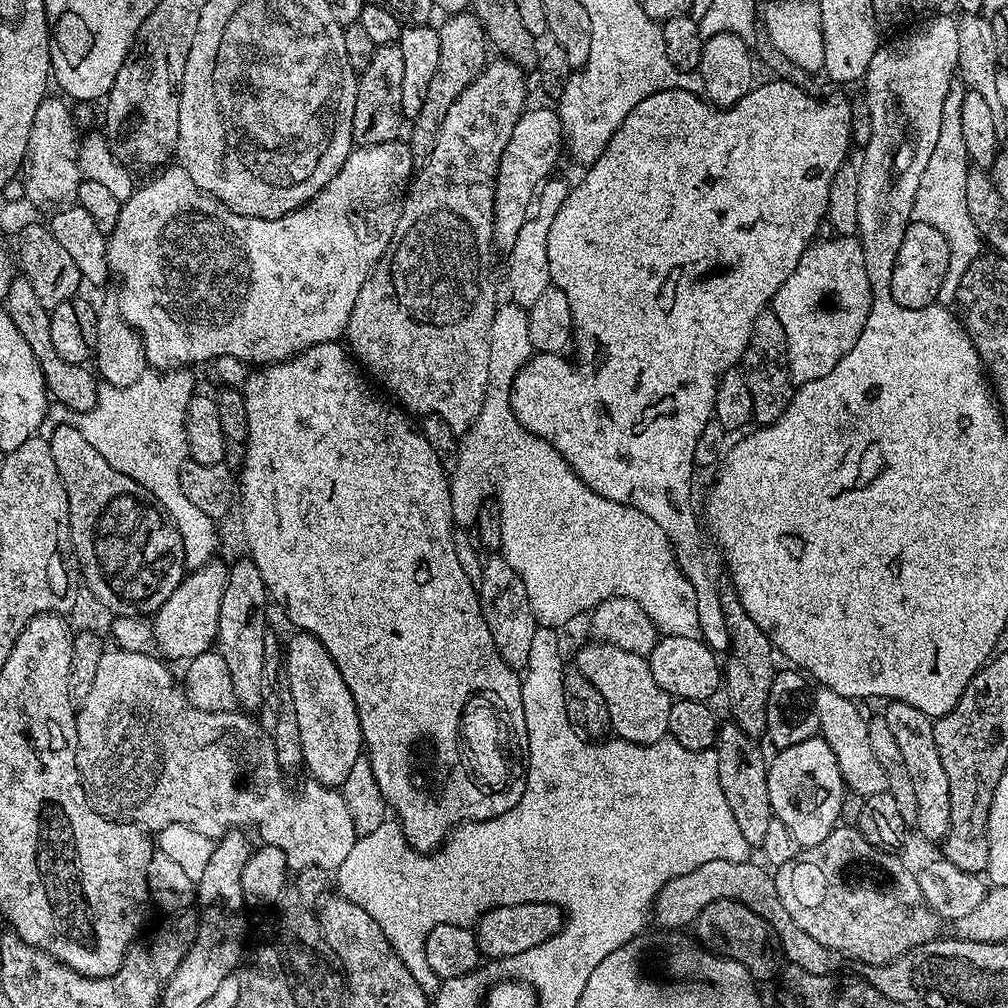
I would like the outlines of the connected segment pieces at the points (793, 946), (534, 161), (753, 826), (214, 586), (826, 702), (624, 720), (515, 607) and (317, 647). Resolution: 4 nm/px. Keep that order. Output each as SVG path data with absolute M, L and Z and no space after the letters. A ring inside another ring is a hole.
M751 859L742 862L721 860L706 862L703 866L698 866L698 870L690 870L690 874L682 874L666 882L666 886L662 886L662 890L652 901L651 919L654 924L656 920L658 927L668 928L664 930L684 930L680 928L686 927L687 924L688 927L695 925L698 914L703 908L710 906L710 902L723 900L738 902L746 906L746 910L754 910L754 914L758 914L758 918L762 918L762 922L770 926L770 930L776 935L776 940L780 944L783 959L791 967L801 968L819 976L835 973L836 967L842 963L841 957L824 948L820 942L814 942L814 938L810 938L804 930L798 930L798 926L794 926L794 918L786 914L786 906L782 906L782 898L778 898L773 873L763 863L752 863Z
M529 107L514 124L496 175L494 194L494 243L501 253L511 253L514 242L518 242L518 233L534 207L536 193L540 191L540 185L555 173L552 171L560 160L560 151L563 153L565 148L564 127L555 107Z
M725 722L719 725L716 734L715 753L718 758L718 782L722 782L722 794L726 794L726 802L734 813L734 822L738 822L738 830L742 830L742 838L750 846L758 846L766 835L766 829L774 819L768 798L768 764L766 756L760 753L755 739L746 734L738 725Z
M209 562L201 568L191 569L178 586L178 590L174 590L174 594L170 594L170 598L166 598L166 602L162 602L162 606L154 613L150 627L155 651L161 657L169 661L187 662L198 654L213 651L217 643L218 616L229 570L227 563L216 563Z
M817 687L812 704L816 707L816 717L820 723L819 735L823 736L834 752L834 762L838 764L845 789L863 797L886 792L886 775L873 757L869 745L868 720L856 709L859 708L857 701L848 700L842 694L834 694L834 690L829 688Z
M599 642L591 643L586 645L585 648L577 650L574 666L580 671L582 678L589 680L594 686L594 690L598 690L598 694L602 694L602 702L606 702L606 710L610 710L612 732L619 739L629 740L631 744L653 744L665 739L668 736L670 706L673 697L668 696L666 690L662 690L662 686L658 686L654 682L647 659L634 654L630 650L622 650L618 646L610 646Z
M492 554L488 556L484 569L478 576L478 591L482 618L486 618L486 626L490 626L490 634L494 638L494 646L498 646L498 654L509 666L522 670L530 658L530 646L538 627L536 615L530 606L530 598L526 594L526 586L522 578L518 578L518 570L506 562L503 555Z
M298 630L292 635L284 648L285 664L301 737L304 766L320 784L338 788L344 784L351 767L361 759L363 753L357 706L324 644L309 632Z

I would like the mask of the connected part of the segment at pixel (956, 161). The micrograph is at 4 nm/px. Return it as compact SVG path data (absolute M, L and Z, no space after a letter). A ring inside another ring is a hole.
M953 82L946 90L938 142L934 142L934 154L930 154L930 162L922 173L918 197L918 219L942 230L956 259L954 268L957 273L965 272L968 261L977 260L982 254L980 232L974 226L974 218L970 218L970 210L966 207L966 178L970 171L970 161L962 135L962 98L965 91L960 82Z

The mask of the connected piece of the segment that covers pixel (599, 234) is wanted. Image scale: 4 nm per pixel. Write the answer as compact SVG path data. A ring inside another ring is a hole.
M772 78L769 81L769 84L757 83L732 107L717 107L695 91L671 88L650 94L650 98L642 98L642 102L638 102L638 106L626 114L622 126L614 130L606 150L602 150L594 163L587 165L585 172L588 173L581 178L580 185L577 188L575 185L569 191L566 202L562 202L562 210L554 214L550 239L546 242L552 284L561 288L566 294L566 302L570 302L576 364L564 360L568 358L563 355L541 352L533 355L512 383L512 409L523 428L550 442L550 446L554 446L554 450L566 458L574 474L578 474L578 478L590 486L590 490L602 494L602 498L610 498L610 502L630 506L646 514L646 518L654 518L654 522L662 526L664 539L672 543L682 574L690 586L694 586L694 598L698 598L700 639L717 654L725 653L728 649L728 631L726 621L722 618L720 588L704 557L705 533L702 531L702 520L698 508L692 505L694 446L698 446L698 437L706 422L714 419L718 382L722 374L737 367L744 359L744 351L750 342L750 330L754 330L754 318L758 318L758 314L771 305L786 278L794 274L794 266L798 266L802 254L817 239L816 231L820 224L822 228L826 220L832 183L840 167L849 159L848 147L852 148L854 144L848 102L829 104L826 100L820 101L819 95L786 80Z

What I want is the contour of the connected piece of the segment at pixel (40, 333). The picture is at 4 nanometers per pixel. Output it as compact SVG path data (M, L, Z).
M22 274L15 275L10 284L10 290L7 292L7 298L4 301L4 307L10 314L11 321L17 327L18 332L30 345L39 365L42 366L44 381L48 387L49 397L56 400L64 408L69 408L73 414L88 412L96 405L96 394L98 391L98 380L87 367L78 364L66 363L58 355L58 350L54 348L54 342L51 341L51 327L49 309L42 306L31 289L28 279Z

